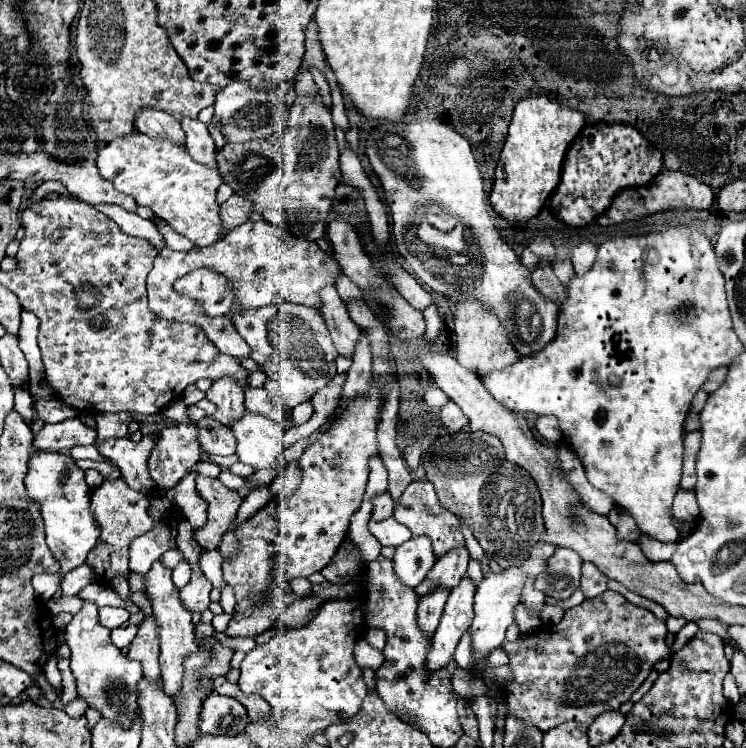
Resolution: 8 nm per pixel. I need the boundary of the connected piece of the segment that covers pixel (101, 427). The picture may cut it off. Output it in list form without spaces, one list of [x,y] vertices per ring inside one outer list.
[[[103,413],[97,417],[97,443],[101,443],[103,439],[111,439],[111,437],[125,437],[127,435],[127,427],[129,423],[135,423],[139,419],[135,419],[131,413]]]

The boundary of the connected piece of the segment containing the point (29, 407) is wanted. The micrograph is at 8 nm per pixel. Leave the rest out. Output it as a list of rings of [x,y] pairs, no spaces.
[[[17,389],[15,391],[15,411],[19,411],[21,419],[31,427],[31,431],[35,433],[39,427],[43,427],[41,419],[35,415],[35,403],[29,395],[27,389]]]

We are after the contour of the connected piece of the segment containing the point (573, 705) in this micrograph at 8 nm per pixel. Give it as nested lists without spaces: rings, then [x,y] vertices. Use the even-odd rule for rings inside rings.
[[[605,591],[595,599],[587,599],[581,605],[567,609],[557,625],[541,625],[533,633],[521,635],[517,641],[503,641],[501,649],[509,655],[511,677],[503,687],[503,699],[509,707],[509,715],[531,723],[539,731],[549,731],[565,721],[579,721],[591,725],[593,719],[605,711],[619,709],[651,673],[653,665],[661,659],[669,659],[671,649],[665,643],[665,621],[657,619],[651,611],[629,603],[615,591]]]

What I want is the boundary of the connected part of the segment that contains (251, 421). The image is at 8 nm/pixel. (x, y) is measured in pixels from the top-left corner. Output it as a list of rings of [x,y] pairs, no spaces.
[[[245,411],[241,421],[233,423],[233,435],[237,439],[237,459],[241,463],[251,465],[253,469],[279,469],[279,473],[285,471],[285,467],[279,463],[279,457],[283,453],[279,425],[257,415],[251,411]]]

